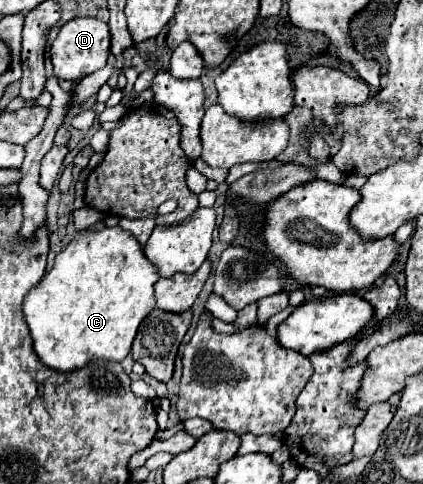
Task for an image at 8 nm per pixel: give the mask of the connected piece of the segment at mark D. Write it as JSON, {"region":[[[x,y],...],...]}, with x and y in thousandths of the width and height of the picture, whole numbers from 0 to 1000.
{"region":[[[170,37],[142,58],[137,79],[118,95],[118,124],[128,132],[128,153],[142,165],[170,165],[199,161],[236,140],[251,136],[260,112],[260,62],[255,50],[232,37]]]}

